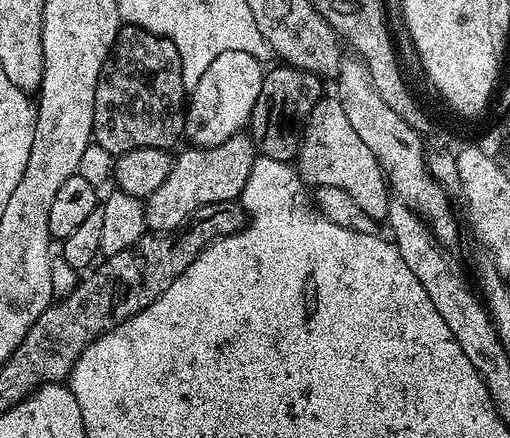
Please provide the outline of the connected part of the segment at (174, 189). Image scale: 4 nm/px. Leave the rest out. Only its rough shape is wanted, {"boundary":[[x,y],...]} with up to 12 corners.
{"boundary":[[248,134],[176,152],[144,200],[150,232],[173,231],[209,203],[240,200]]}

